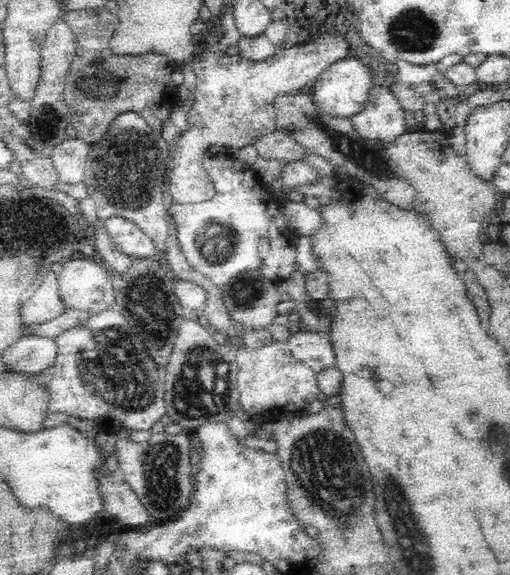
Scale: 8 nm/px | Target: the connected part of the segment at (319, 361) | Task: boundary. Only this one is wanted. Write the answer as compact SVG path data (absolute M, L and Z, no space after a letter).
M296 331L290 334L287 345L293 357L310 367L316 374L333 367L336 363L335 350L327 335L315 331Z

